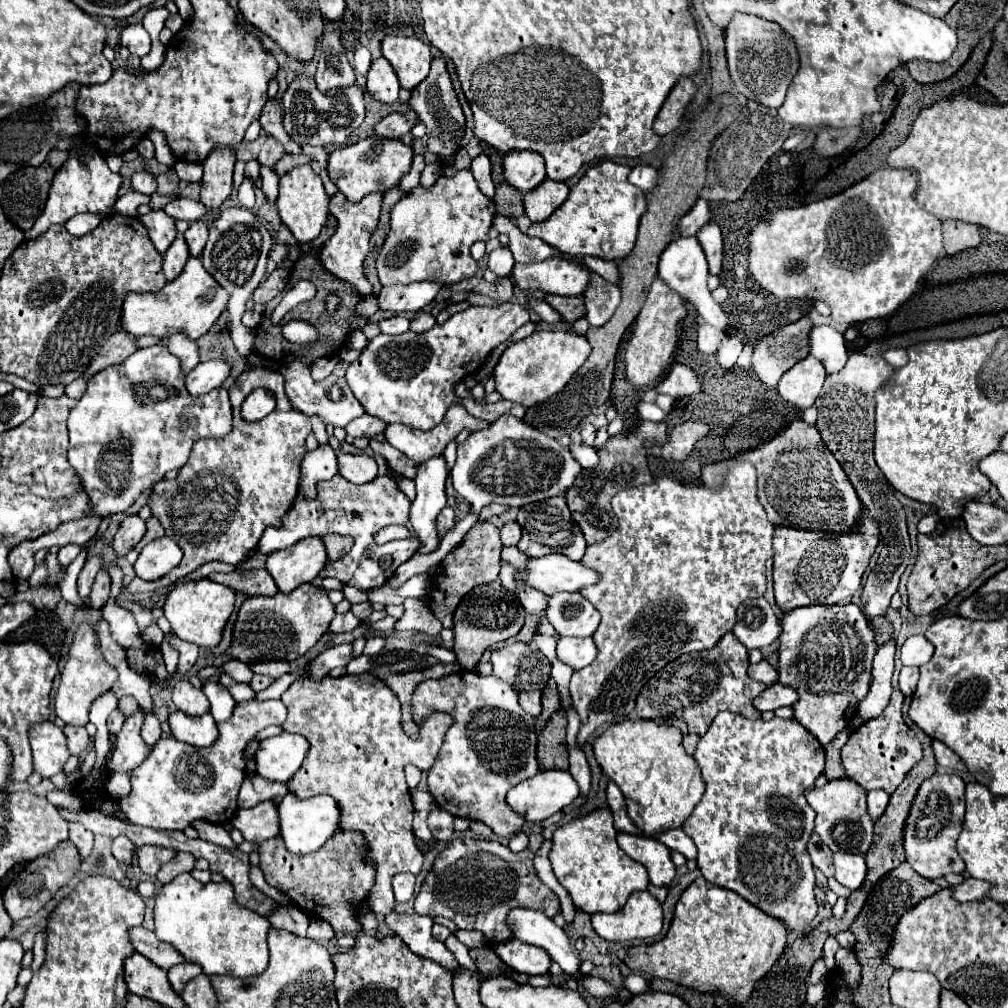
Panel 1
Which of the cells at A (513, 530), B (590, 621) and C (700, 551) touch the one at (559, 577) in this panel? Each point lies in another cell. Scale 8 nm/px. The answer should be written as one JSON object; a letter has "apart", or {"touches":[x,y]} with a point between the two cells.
{"A":{"touches":[509,545]},"B":{"touches":[564,591]},"C":{"touches":[595,571]}}

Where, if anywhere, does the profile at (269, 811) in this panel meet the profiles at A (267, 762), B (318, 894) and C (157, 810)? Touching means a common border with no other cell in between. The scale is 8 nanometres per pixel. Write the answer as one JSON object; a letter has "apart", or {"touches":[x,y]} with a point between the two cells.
{"A":"apart","B":{"touches":[269,837]},"C":{"touches":[234,815]}}

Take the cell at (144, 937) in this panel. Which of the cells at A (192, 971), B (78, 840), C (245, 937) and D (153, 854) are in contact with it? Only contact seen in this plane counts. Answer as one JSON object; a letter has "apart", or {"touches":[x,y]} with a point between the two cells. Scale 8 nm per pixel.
{"A":{"touches":[175,965]},"B":"apart","C":{"touches":[170,944]},"D":"apart"}

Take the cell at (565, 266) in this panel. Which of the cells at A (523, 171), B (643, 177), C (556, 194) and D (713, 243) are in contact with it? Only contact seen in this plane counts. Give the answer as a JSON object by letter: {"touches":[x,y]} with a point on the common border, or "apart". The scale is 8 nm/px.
{"A":"apart","B":"apart","C":"apart","D":"apart"}

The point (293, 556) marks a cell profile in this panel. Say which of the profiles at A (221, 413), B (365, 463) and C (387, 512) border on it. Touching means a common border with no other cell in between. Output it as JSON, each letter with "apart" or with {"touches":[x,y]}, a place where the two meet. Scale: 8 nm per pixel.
{"A":"apart","B":"apart","C":{"touches":[295,544]}}

